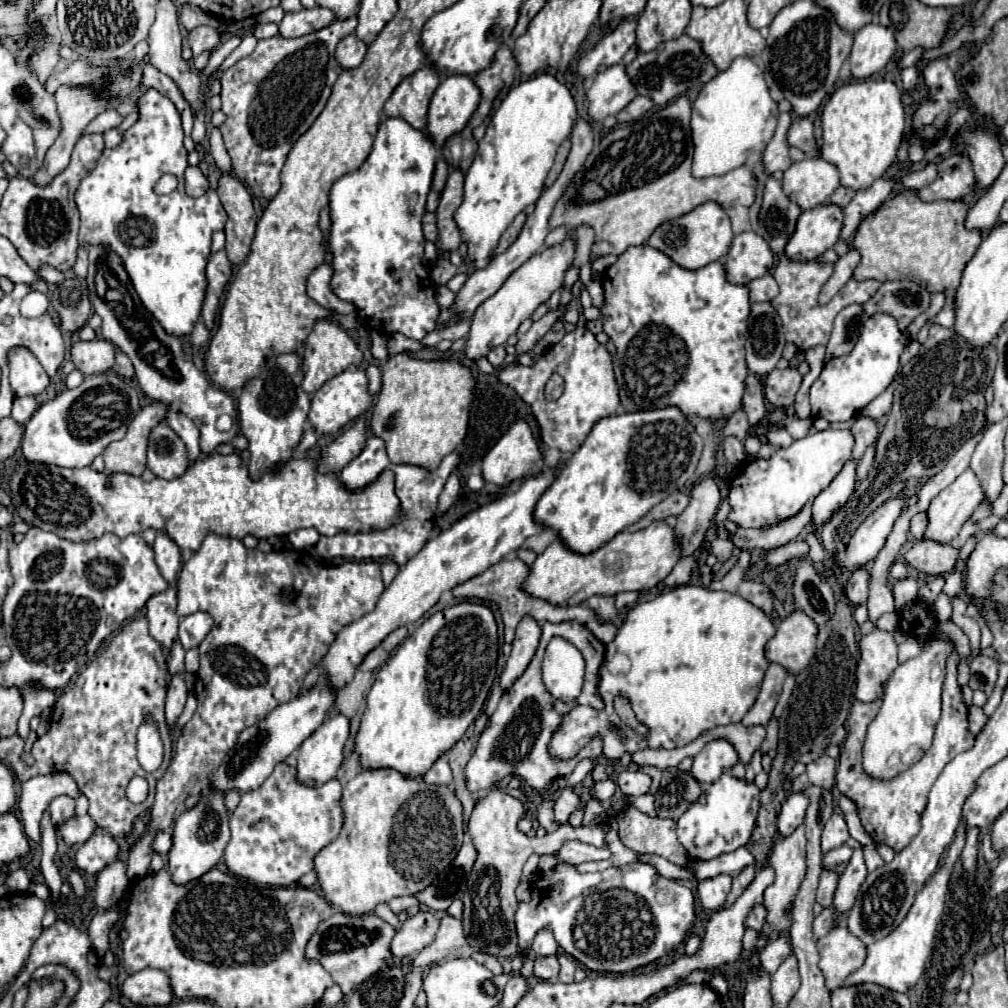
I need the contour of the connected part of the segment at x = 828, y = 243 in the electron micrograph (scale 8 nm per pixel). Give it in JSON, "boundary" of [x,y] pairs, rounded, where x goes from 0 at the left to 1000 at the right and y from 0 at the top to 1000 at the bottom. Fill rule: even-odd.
{"boundary":[[[814,202],[795,210],[789,232],[781,242],[779,252],[785,258],[809,258],[818,248],[826,246],[836,226],[836,206],[830,202]]]}

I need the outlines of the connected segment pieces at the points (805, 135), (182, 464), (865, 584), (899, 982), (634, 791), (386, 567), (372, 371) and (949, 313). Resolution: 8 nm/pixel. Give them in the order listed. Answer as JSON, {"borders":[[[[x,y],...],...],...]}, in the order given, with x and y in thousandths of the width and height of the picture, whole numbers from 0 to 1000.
{"borders":[[[[803,117],[787,121],[781,131],[781,143],[797,149],[801,155],[807,155],[807,151],[811,149],[811,141],[807,135],[807,121]]],[[[158,419],[146,437],[146,464],[158,474],[172,476],[182,472],[186,462],[186,446],[180,435],[164,419]]],[[[854,563],[842,571],[842,575],[838,579],[838,591],[848,601],[858,599],[860,597],[860,583],[862,583],[862,569],[858,563]]],[[[953,813],[951,821],[947,825],[947,833],[941,839],[938,855],[910,885],[908,895],[906,895],[904,903],[900,905],[900,909],[896,911],[896,915],[882,929],[878,929],[862,938],[862,946],[860,946],[858,956],[852,962],[848,962],[846,966],[842,966],[842,970],[838,972],[840,978],[852,976],[852,974],[868,974],[868,976],[880,978],[882,982],[888,982],[888,984],[900,984],[902,980],[906,980],[910,976],[910,972],[914,970],[914,966],[918,962],[920,950],[926,942],[926,933],[928,933],[930,919],[932,919],[932,913],[934,913],[934,907],[938,901],[939,877],[941,877],[943,865],[953,849],[955,839],[957,839],[957,813]]],[[[618,764],[612,770],[612,780],[616,782],[616,786],[620,790],[636,790],[644,786],[646,780],[646,770],[638,768],[638,766],[626,766],[626,764]]],[[[382,556],[382,558],[378,560],[378,573],[380,573],[382,581],[388,579],[388,575],[390,575],[392,569],[394,569],[394,565],[396,565],[396,562],[394,562],[392,558],[388,558],[388,556]]],[[[374,363],[364,365],[364,375],[366,375],[366,391],[374,393],[378,387],[378,369]]],[[[936,306],[930,313],[926,313],[924,317],[922,317],[924,321],[928,319],[928,321],[934,321],[934,323],[938,323],[938,325],[943,325],[945,321],[947,321],[947,310],[945,308],[941,308],[941,306]]]]}

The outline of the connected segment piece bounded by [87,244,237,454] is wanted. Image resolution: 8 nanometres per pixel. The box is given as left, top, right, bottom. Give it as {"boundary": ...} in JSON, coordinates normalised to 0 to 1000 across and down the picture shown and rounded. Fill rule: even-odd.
{"boundary":[[[90,242],[86,246],[88,250],[88,272],[86,272],[86,282],[88,282],[88,298],[94,306],[94,310],[102,315],[100,321],[100,331],[104,337],[112,339],[120,349],[124,349],[134,367],[136,367],[136,379],[140,387],[154,399],[168,401],[170,407],[178,407],[184,413],[188,413],[193,423],[197,423],[199,429],[199,446],[203,450],[209,450],[217,440],[227,438],[235,431],[235,419],[231,419],[229,427],[219,429],[215,427],[215,415],[219,411],[229,413],[235,417],[233,401],[231,395],[211,383],[205,373],[193,365],[191,359],[184,359],[180,353],[180,337],[174,333],[168,333],[158,319],[144,308],[140,302],[128,272],[124,270],[122,258],[116,250],[112,250],[106,242]]]}

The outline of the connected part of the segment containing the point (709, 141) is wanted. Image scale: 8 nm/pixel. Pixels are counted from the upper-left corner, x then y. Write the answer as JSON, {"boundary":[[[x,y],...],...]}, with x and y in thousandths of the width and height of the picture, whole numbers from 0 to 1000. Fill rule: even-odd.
{"boundary":[[[731,58],[721,69],[701,81],[688,101],[688,173],[691,177],[715,175],[739,163],[747,151],[755,151],[767,137],[773,109],[763,95],[755,67],[745,58]]]}

